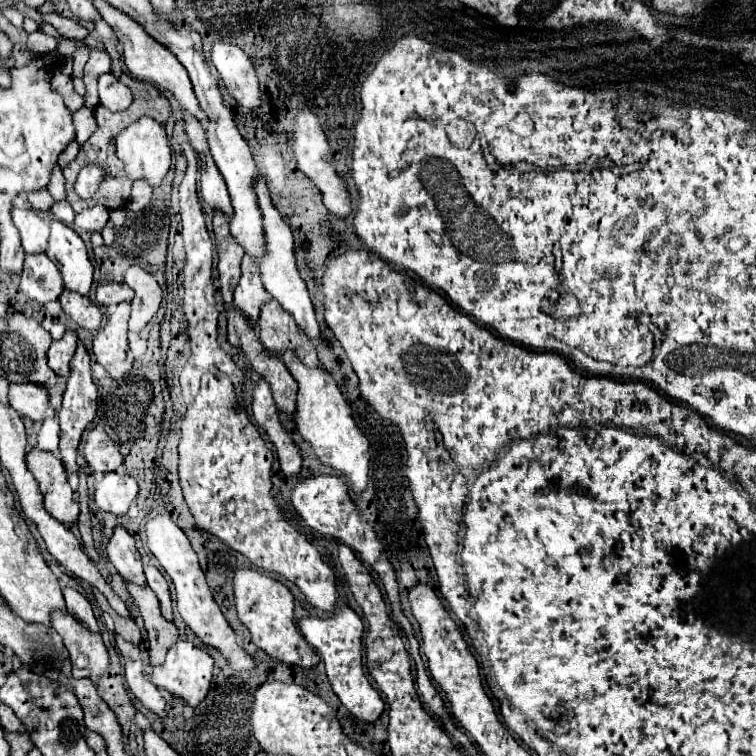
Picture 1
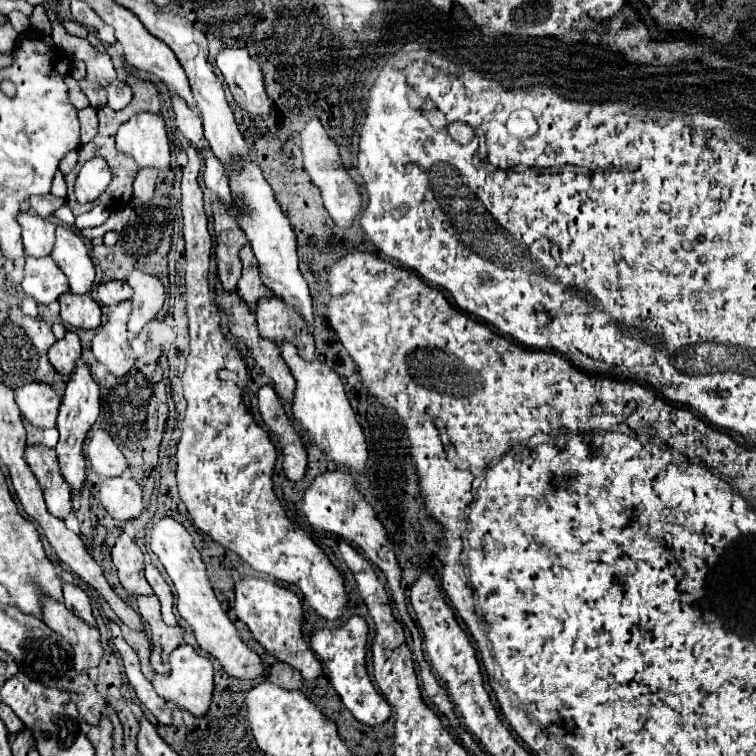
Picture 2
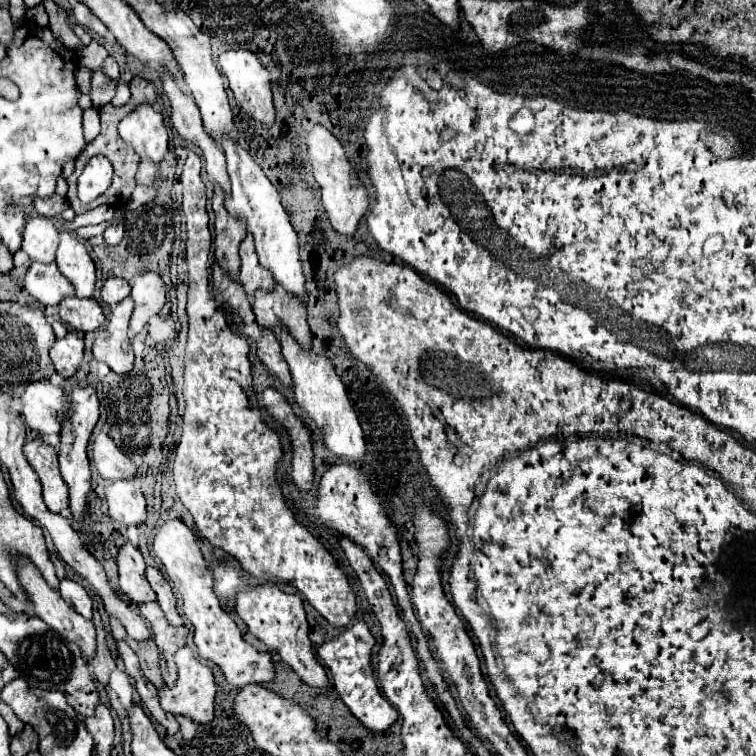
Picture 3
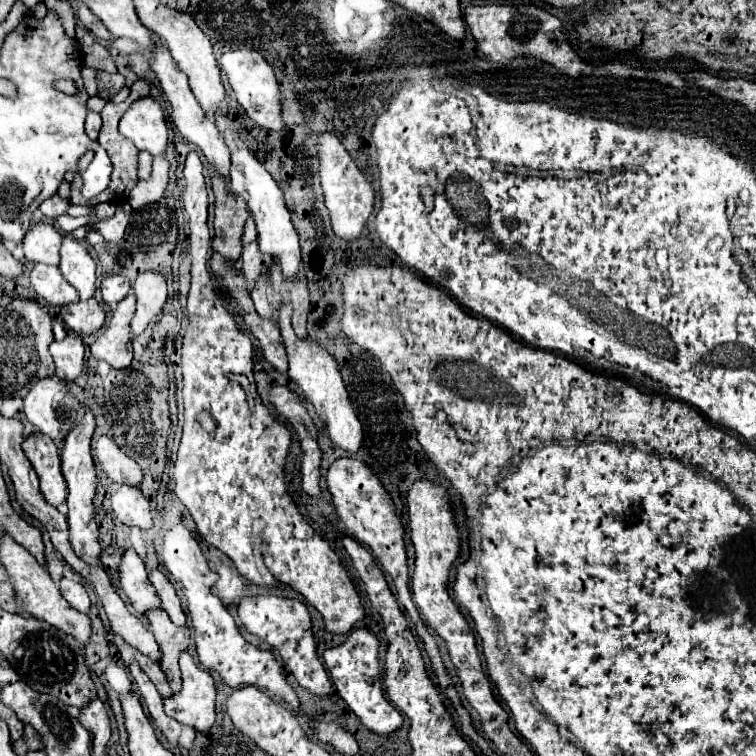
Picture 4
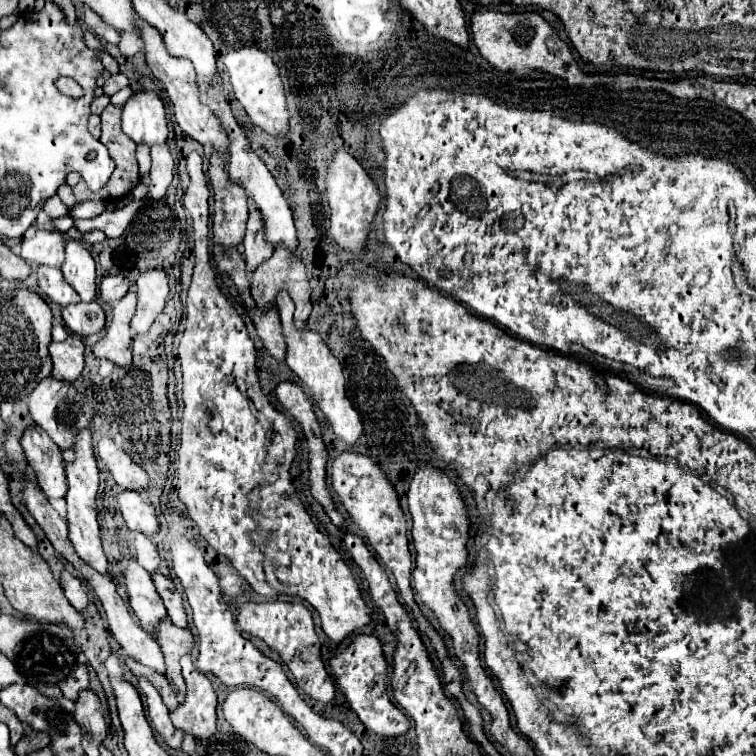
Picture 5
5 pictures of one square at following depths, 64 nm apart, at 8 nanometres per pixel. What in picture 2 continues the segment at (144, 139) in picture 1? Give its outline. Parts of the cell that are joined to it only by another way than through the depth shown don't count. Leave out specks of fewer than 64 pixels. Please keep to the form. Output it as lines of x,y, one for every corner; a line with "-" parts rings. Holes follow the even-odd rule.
140,112
126,120
118,128
116,144
136,160
138,168
152,166
160,170
170,162
168,134
160,114

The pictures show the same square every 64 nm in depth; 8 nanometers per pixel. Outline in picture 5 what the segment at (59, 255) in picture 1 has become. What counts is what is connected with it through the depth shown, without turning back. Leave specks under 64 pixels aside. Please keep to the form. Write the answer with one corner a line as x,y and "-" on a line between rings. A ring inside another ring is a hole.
70,240
66,244
66,262
62,266
64,278
80,294
82,302
96,300
96,268
94,258
82,242

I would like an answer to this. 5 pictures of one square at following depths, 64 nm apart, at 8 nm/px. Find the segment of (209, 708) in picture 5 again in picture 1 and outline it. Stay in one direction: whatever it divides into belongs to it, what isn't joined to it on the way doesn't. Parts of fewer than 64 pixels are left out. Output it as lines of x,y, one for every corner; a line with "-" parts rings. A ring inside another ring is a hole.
178,640
170,650
168,650
168,656
166,656
166,662
162,666
156,666
152,670
152,684
158,686
160,690
166,690
170,692
172,696
176,698
182,698
188,706
198,706
208,690
210,690
210,682
212,682
212,666
214,666
214,660
210,658
210,654
206,650
200,650
196,648
192,642
188,640

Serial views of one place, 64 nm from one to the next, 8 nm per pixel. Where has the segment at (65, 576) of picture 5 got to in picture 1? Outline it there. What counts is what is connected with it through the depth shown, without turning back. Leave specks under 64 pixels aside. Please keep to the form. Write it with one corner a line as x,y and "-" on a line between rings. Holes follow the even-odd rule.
64,588
64,598
66,598
66,610
74,618
78,618
88,630
96,632
98,624
96,624
96,618
94,618
90,602
78,590
74,590
74,588

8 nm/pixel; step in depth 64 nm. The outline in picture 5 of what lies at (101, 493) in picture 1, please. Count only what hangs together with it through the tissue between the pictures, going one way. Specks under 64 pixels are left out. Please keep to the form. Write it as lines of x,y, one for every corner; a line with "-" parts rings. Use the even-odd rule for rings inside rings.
122,492
118,496
118,508
130,530
136,530
148,536
160,530
160,522
156,518
154,506
140,492

